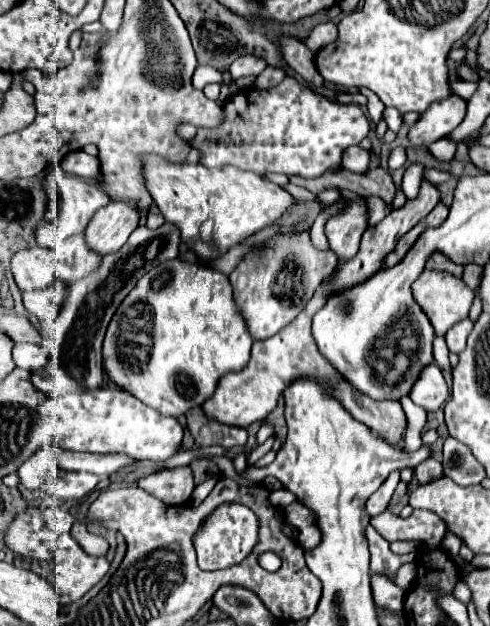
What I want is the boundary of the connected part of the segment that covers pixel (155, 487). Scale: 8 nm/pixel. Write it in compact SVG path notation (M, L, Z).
M174 467L140 479L138 487L168 505L182 505L190 501L196 485L190 467Z

